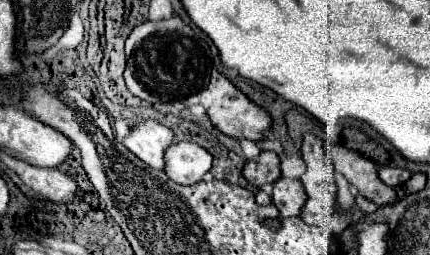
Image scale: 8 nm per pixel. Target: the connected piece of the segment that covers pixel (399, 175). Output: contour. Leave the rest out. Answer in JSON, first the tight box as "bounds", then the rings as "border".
{"bounds":[379,166,411,186],"border":[[[381,166],[379,168],[379,178],[387,184],[387,186],[401,186],[401,184],[405,184],[409,178],[411,178],[411,174],[407,172],[407,170],[403,170],[403,168],[395,168],[395,166]]]}

